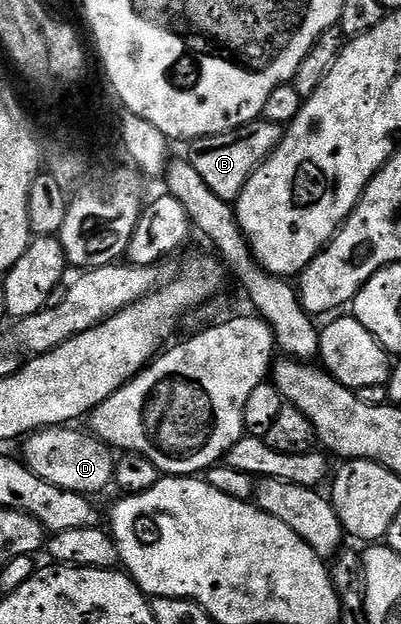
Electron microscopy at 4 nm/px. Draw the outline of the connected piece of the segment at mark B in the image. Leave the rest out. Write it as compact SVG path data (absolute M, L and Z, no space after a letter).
M258 119L226 133L197 138L188 146L187 160L195 171L199 171L199 179L203 179L219 199L233 203L243 191L247 179L273 154L282 132L282 126Z

